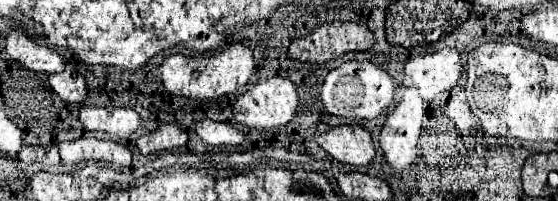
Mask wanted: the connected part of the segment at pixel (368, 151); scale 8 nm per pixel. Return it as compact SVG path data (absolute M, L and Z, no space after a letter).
M358 124L332 126L318 136L318 144L336 160L354 166L366 166L374 158L370 132Z

